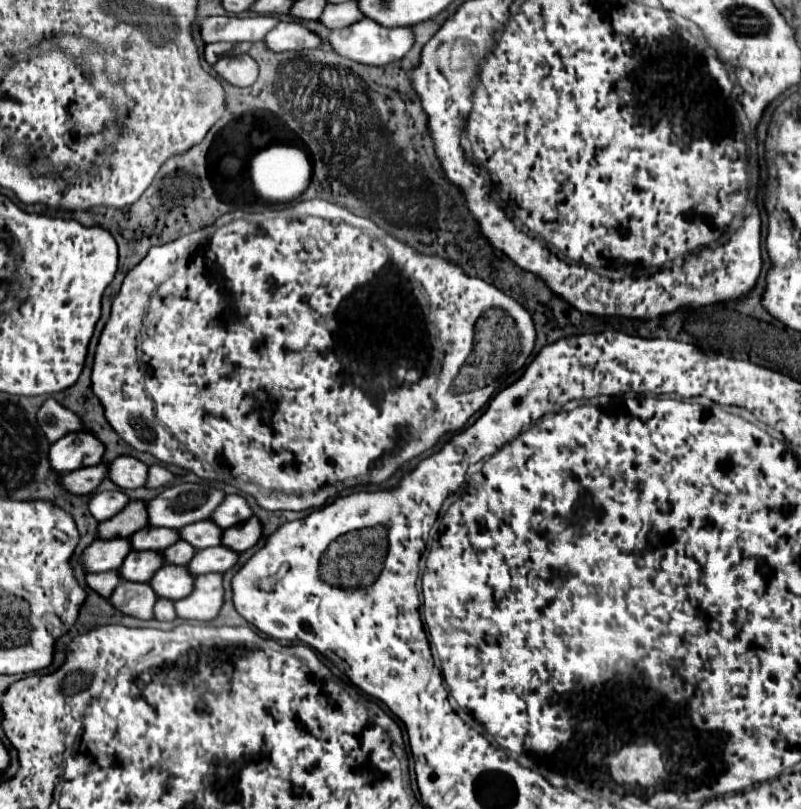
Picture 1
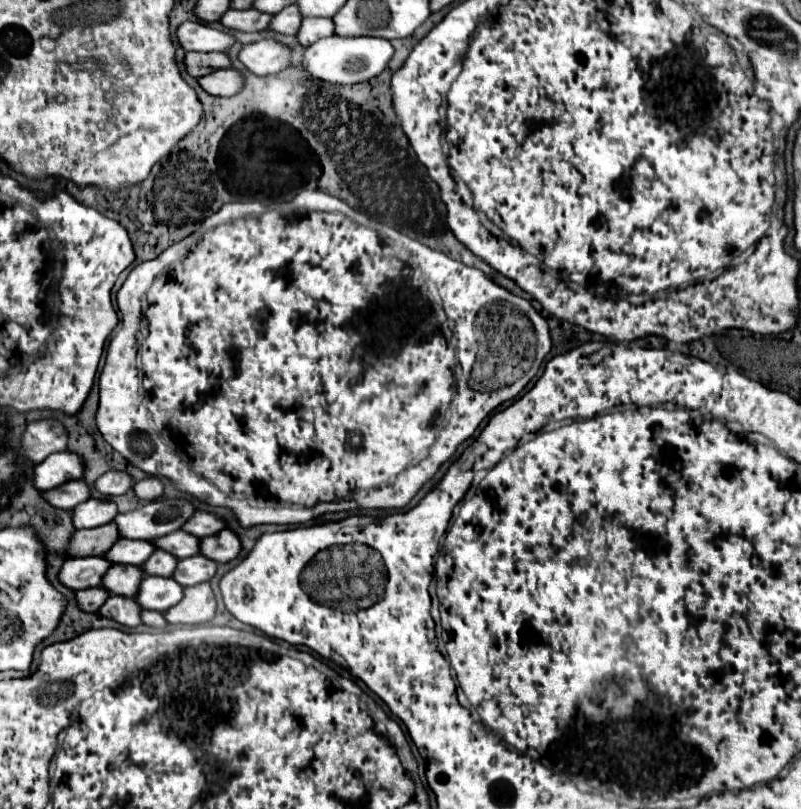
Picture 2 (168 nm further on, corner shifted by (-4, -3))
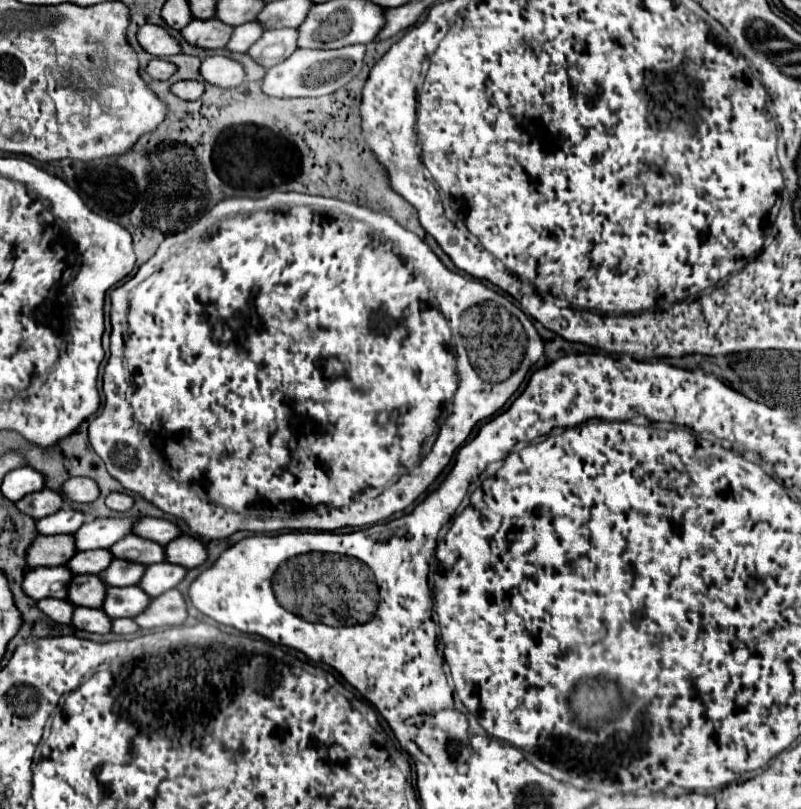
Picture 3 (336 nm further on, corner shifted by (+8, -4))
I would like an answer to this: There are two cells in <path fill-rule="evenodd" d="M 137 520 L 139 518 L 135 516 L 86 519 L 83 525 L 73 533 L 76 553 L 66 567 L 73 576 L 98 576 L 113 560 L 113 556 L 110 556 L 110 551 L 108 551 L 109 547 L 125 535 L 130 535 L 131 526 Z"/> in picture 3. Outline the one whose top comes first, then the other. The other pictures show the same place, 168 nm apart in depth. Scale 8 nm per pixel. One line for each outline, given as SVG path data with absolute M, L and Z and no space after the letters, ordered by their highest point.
M135 516L86 519L83 525L73 533L76 552L90 551L92 549L109 550L109 547L120 541L122 537L131 534L131 526L137 520L139 518Z
M92 549L90 551L76 552L66 567L75 575L99 575L104 569L107 569L113 556L107 549Z

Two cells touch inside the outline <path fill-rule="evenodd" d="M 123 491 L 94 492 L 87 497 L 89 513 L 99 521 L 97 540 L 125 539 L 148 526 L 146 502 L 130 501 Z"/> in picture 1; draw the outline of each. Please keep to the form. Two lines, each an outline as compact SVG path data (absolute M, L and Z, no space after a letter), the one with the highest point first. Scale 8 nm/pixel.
M117 489L117 491L103 491L102 493L94 492L92 496L86 499L89 513L99 522L115 516L130 502L130 498L123 491Z
M135 500L106 521L97 525L97 540L125 539L148 526L146 502Z

